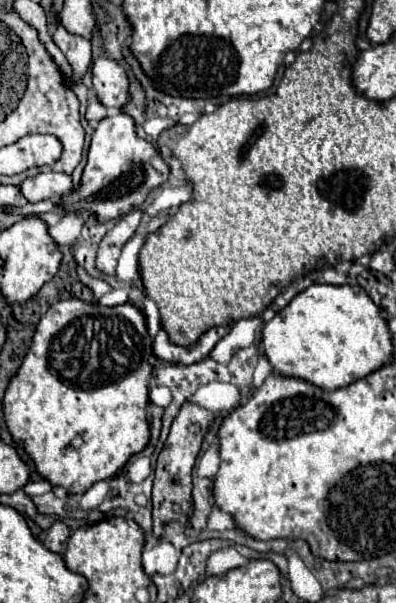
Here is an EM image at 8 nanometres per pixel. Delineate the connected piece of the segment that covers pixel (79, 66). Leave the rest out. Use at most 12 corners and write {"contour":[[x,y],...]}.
{"contour":[[62,25],[52,39],[72,65],[80,83],[92,65],[92,45],[68,35]]}

